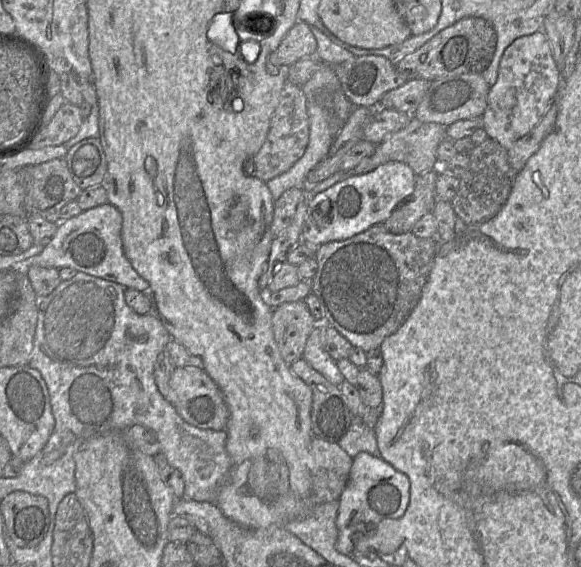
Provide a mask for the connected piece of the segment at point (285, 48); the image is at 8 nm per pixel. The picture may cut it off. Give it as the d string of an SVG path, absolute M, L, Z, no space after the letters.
M297 22L282 39L277 53L279 63L288 68L297 61L316 56L317 42L310 25Z

